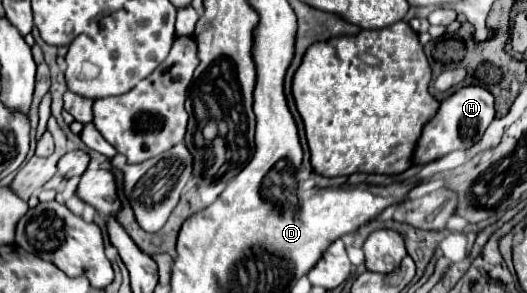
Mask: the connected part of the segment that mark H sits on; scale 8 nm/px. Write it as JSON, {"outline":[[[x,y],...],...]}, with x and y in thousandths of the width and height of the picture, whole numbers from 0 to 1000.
{"outline":[[[884,294],[839,341],[831,389],[805,430],[805,451],[797,464],[786,560],[805,560],[816,546],[831,546],[861,512],[884,512],[892,505],[907,464],[926,437],[926,423],[937,410],[937,328],[915,300],[915,294]]]}

